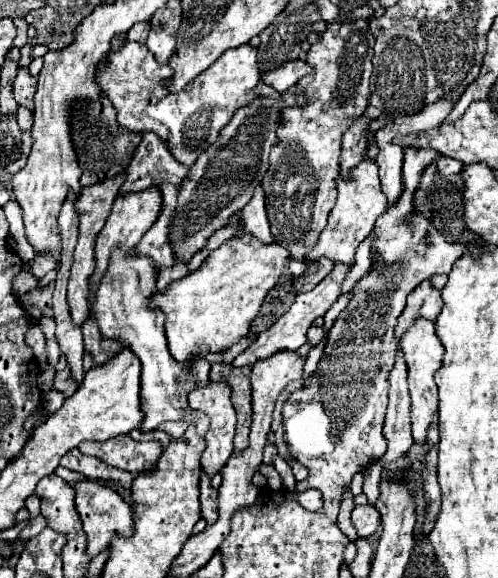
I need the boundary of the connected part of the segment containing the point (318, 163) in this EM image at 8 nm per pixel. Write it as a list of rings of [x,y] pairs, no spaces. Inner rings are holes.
[[[366,19],[328,23],[306,53],[306,61],[314,67],[310,81],[298,83],[304,85],[310,103],[282,111],[284,123],[278,127],[280,143],[270,153],[270,169],[262,179],[262,189],[272,235],[290,251],[292,259],[304,261],[334,207],[334,179],[340,173],[340,139],[346,127],[366,111],[372,55],[374,35]]]

